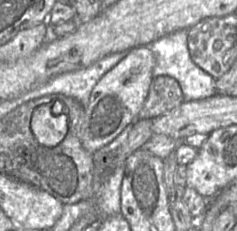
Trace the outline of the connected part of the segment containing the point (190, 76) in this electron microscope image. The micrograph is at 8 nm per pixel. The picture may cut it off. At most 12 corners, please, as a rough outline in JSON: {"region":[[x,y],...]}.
{"region":[[188,30],[147,47],[153,78],[178,81],[184,101],[217,94],[216,79],[192,60]]}

